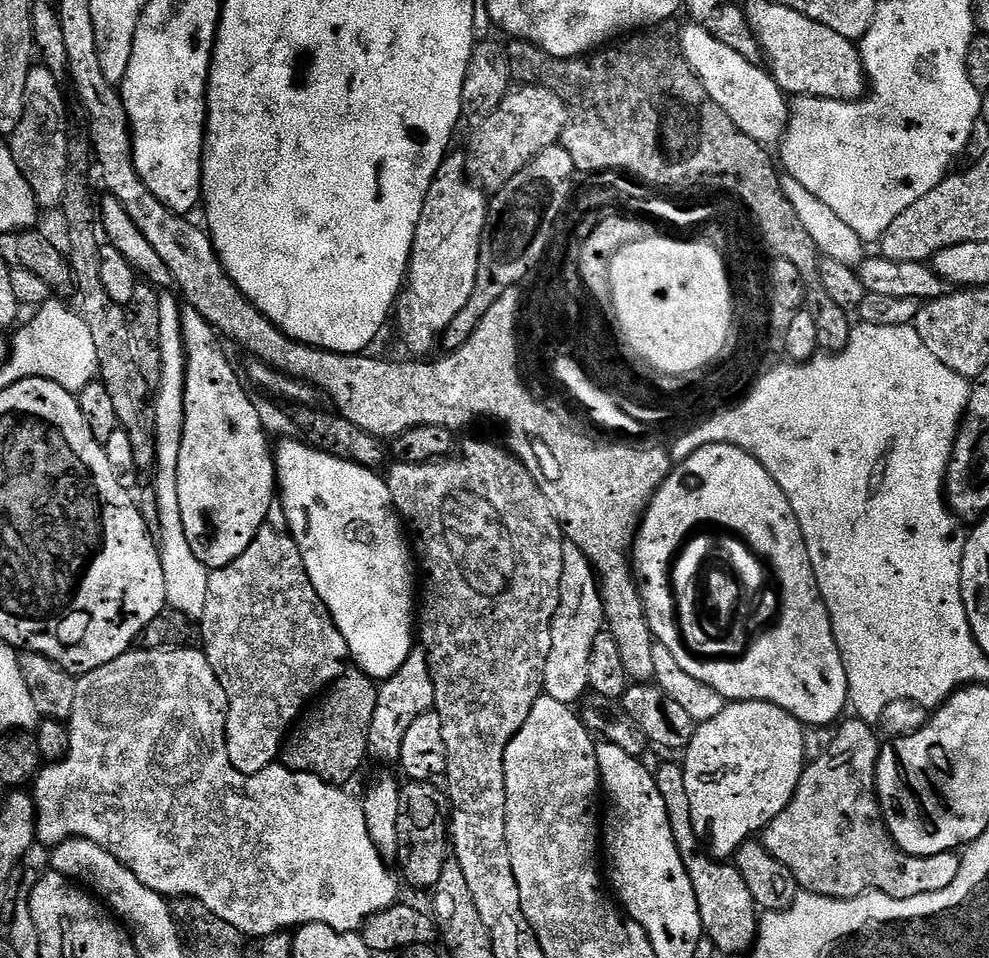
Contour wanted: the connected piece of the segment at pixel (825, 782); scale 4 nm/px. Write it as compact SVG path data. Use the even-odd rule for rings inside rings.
M845 719L836 728L836 737L830 745L830 751L805 767L796 793L792 795L786 810L782 810L782 814L778 814L778 818L771 820L764 829L764 848L774 858L778 858L778 862L792 869L794 878L803 891L826 898L852 900L865 892L881 892L890 898L914 898L918 894L934 894L946 890L950 882L958 878L961 853L954 851L933 856L911 856L896 845L888 823L884 820L880 798L876 794L876 763L880 761L881 737L874 731L873 725L865 720L851 719Z

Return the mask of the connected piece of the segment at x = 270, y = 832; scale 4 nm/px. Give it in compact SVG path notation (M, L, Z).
M199 647L191 648L163 648L162 650L154 650L146 648L143 650L129 650L124 652L114 662L110 662L106 666L102 666L98 670L94 670L90 674L79 677L76 681L76 689L74 690L74 710L70 714L70 718L66 721L68 733L70 734L70 746L68 753L64 755L63 760L49 763L47 766L41 767L36 773L36 779L30 788L30 795L36 804L36 839L42 845L55 846L66 842L67 840L89 840L98 846L102 846L102 850L106 850L114 858L118 858L118 862L122 862L133 872L138 878L138 882L142 882L150 890L154 890L160 896L165 898L179 898L182 896L190 896L193 900L202 902L209 910L218 918L222 918L222 922L230 922L230 926L234 926L245 938L259 938L262 936L273 936L281 930L292 930L301 924L325 924L335 930L335 932L355 932L359 933L360 928L364 925L366 918L370 914L374 914L378 910L386 910L392 904L397 903L400 888L396 885L394 877L388 873L389 865L386 863L380 851L374 846L374 842L370 838L370 830L366 826L366 814L364 813L363 803L359 799L356 800L350 793L344 792L343 787L335 784L324 784L322 778L318 778L314 774L306 774L305 772L292 772L283 764L277 762L270 765L266 770L262 770L253 776L243 776L238 770L234 770L234 766L230 762L230 758L226 754L226 742L224 741L224 727L226 726L226 718L228 717L228 699L226 698L226 690L222 690L222 686L218 682L218 678L214 674L214 670L210 666L210 662L205 658L203 651Z

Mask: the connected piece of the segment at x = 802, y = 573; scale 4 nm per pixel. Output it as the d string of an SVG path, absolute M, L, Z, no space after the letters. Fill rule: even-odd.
M711 444L702 446L693 456L686 457L673 467L662 486L652 495L652 501L648 503L644 518L640 521L634 545L634 571L640 585L640 597L644 603L646 618L650 622L650 630L656 643L666 646L666 650L674 654L678 666L682 666L686 674L694 674L698 682L714 686L714 690L718 690L718 694L722 694L725 701L770 702L789 712L805 726L832 726L845 715L844 708L846 712L850 704L846 670L836 645L826 602L818 590L818 578L814 578L814 566L810 566L810 554L806 550L806 538L802 538L802 526L798 526L798 518L782 486L774 482L772 475L757 462L751 452L743 452L733 444ZM728 532L744 532L756 548L764 552L776 565L776 571L784 586L784 618L772 635L752 649L748 659L736 664L708 664L700 667L700 660L692 656L682 633L675 629L672 596L676 596L676 588L684 588L688 580L696 580L696 576L692 576L692 568L704 568L704 564L712 564L716 556L720 556L720 564L728 564Z

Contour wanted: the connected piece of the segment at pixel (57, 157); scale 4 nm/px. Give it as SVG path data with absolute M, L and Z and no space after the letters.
M33 66L26 74L22 122L18 122L18 130L14 130L10 137L14 162L18 162L22 178L30 182L30 190L34 190L36 202L44 210L59 209L65 189L70 129L68 130L68 108L64 105L64 94L60 88L61 83L54 78L49 68Z

